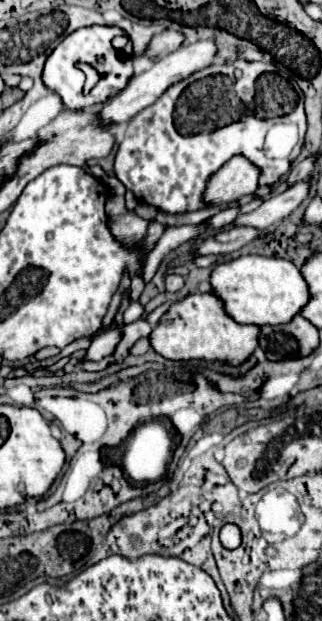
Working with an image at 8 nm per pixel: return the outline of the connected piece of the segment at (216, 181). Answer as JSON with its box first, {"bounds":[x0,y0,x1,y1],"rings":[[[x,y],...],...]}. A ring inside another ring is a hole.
{"bounds":[202,155,260,207],"rings":[[[234,155],[210,175],[202,199],[208,207],[222,207],[224,203],[238,201],[258,189],[258,177],[260,169],[254,163],[244,155]]]}

